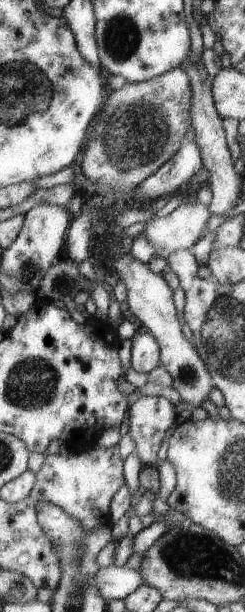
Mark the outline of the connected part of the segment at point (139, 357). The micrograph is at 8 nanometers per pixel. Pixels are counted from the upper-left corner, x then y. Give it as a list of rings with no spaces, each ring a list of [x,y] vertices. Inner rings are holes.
[[[140,328],[133,336],[131,349],[131,368],[138,373],[149,373],[160,362],[158,341],[149,330]]]

